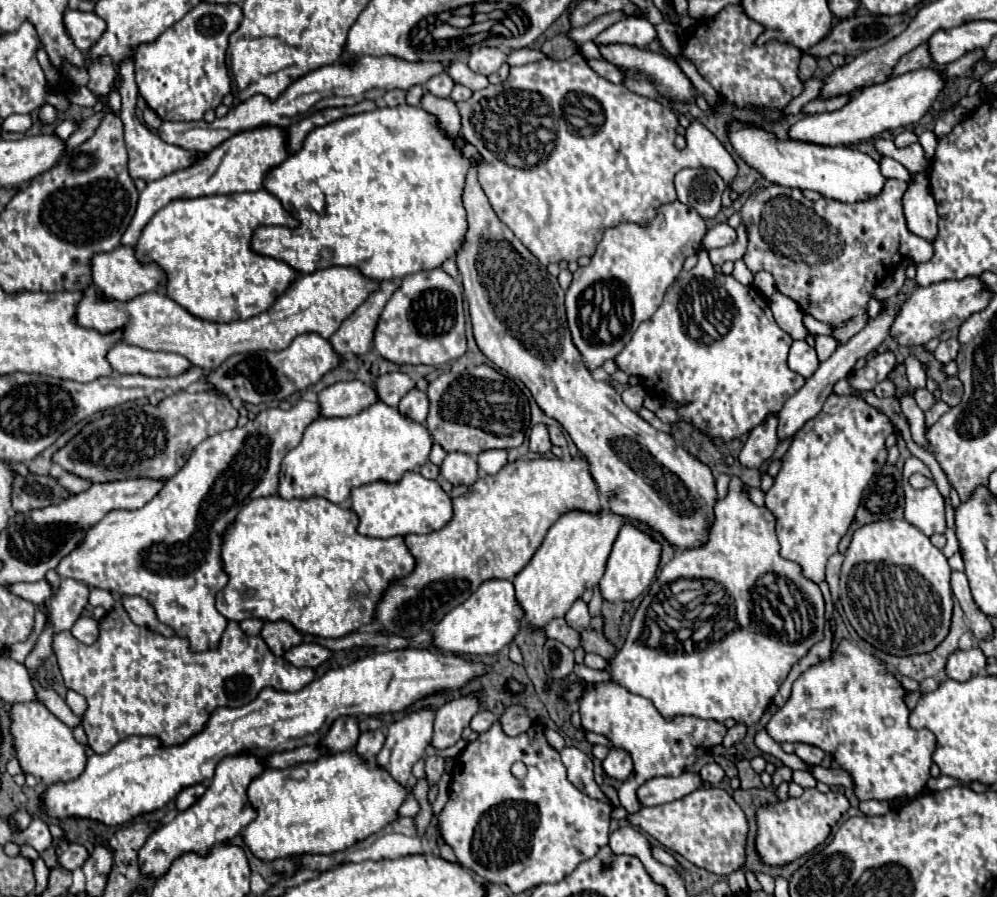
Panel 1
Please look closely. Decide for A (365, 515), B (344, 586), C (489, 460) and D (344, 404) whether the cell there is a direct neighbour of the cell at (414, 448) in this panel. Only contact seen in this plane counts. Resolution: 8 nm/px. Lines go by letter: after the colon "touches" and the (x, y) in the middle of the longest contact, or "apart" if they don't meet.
A: touches (379, 481)
B: touches (310, 497)
C: apart
D: touches (350, 415)

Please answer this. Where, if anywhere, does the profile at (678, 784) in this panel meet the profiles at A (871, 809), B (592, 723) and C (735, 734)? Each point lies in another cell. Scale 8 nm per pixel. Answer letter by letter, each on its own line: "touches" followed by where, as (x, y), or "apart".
A: apart
B: touches (650, 779)
C: apart

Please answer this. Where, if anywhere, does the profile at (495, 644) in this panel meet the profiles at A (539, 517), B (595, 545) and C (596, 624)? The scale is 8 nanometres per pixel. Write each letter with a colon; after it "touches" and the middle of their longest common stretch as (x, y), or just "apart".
A: touches (468, 598)
B: touches (518, 601)
C: apart

